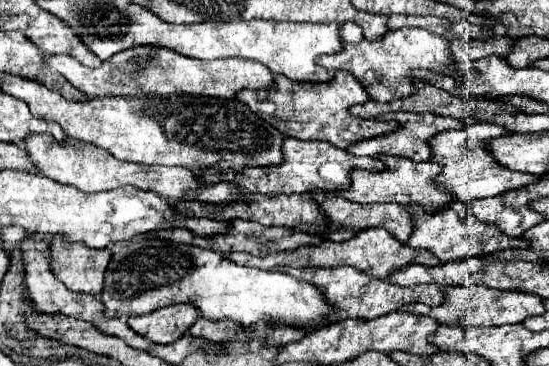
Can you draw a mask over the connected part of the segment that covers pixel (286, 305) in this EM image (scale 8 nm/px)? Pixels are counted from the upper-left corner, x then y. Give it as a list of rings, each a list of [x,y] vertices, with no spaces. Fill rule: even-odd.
[[[147,235],[125,241],[113,253],[105,271],[101,303],[105,305],[107,317],[145,315],[173,303],[191,303],[205,319],[231,319],[243,327],[267,319],[287,325],[317,327],[325,325],[331,313],[331,305],[317,287],[297,281],[291,275],[241,267],[225,259],[223,253],[149,239]]]

